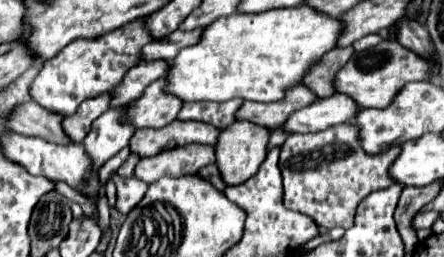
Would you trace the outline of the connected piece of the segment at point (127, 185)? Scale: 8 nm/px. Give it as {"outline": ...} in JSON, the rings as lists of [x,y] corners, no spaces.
{"outline":[[[114,173],[114,183],[116,183],[116,189],[118,189],[118,195],[116,195],[116,209],[120,213],[128,213],[132,211],[140,199],[144,197],[148,185],[144,185],[142,181],[136,181],[134,177],[130,179],[120,179],[116,173]]]}

